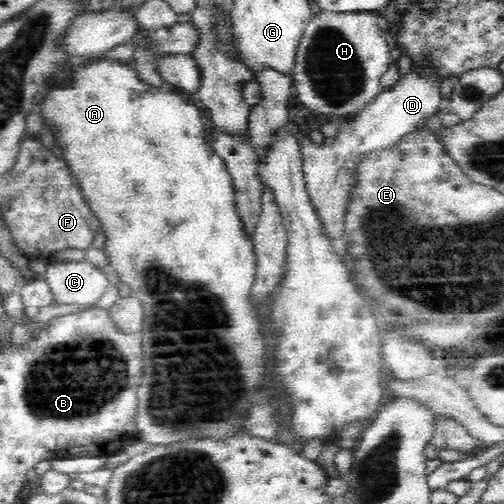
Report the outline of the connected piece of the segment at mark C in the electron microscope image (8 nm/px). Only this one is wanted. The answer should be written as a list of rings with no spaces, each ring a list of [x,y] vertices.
[[[55,261],[47,265],[45,275],[54,291],[55,304],[92,307],[113,283],[113,277],[87,261]]]

